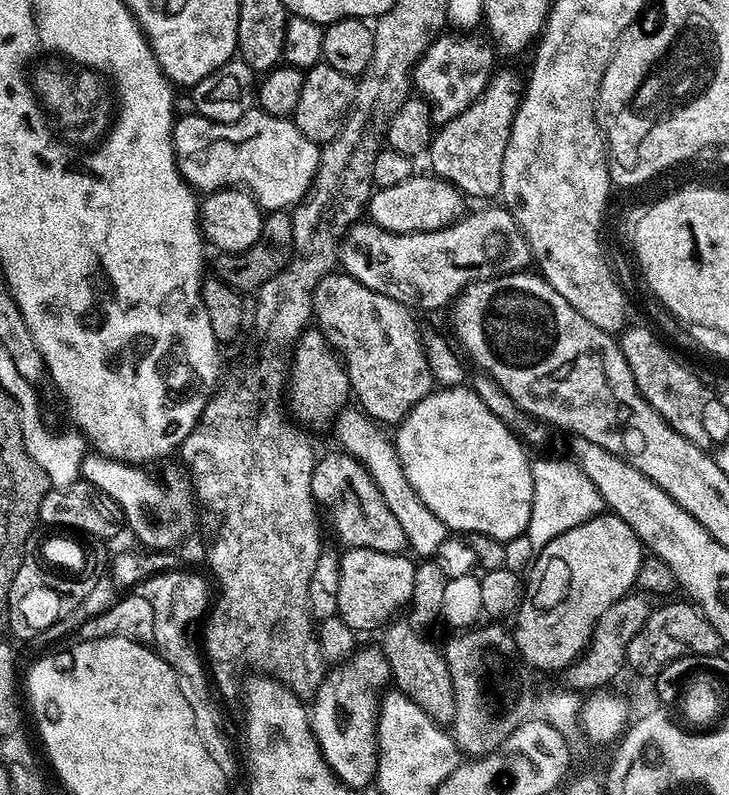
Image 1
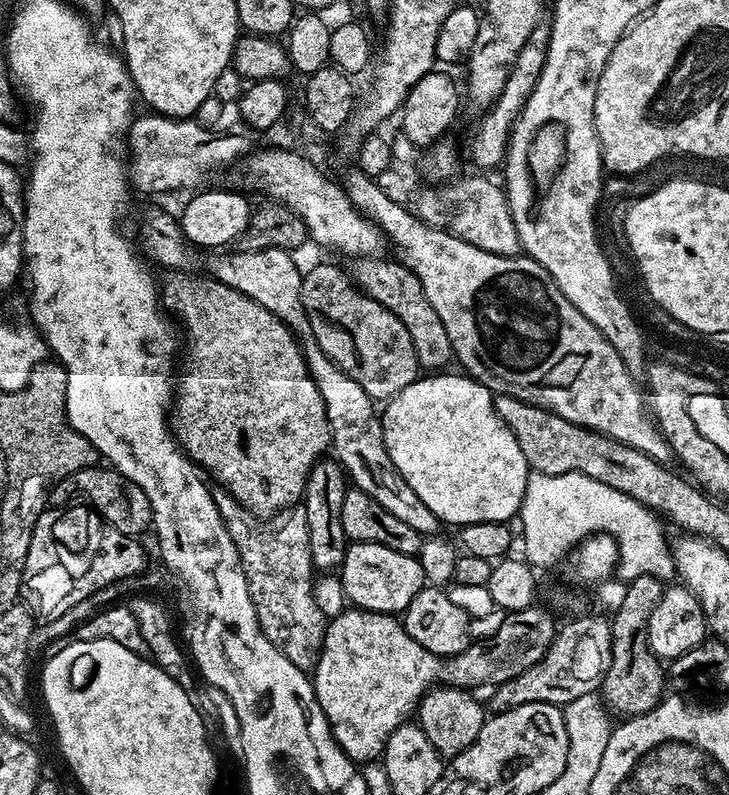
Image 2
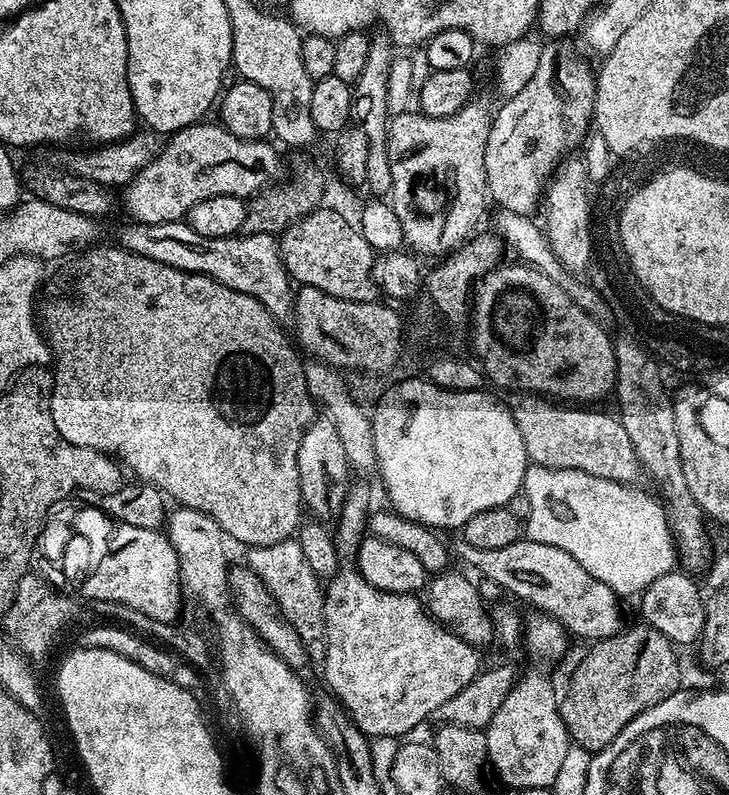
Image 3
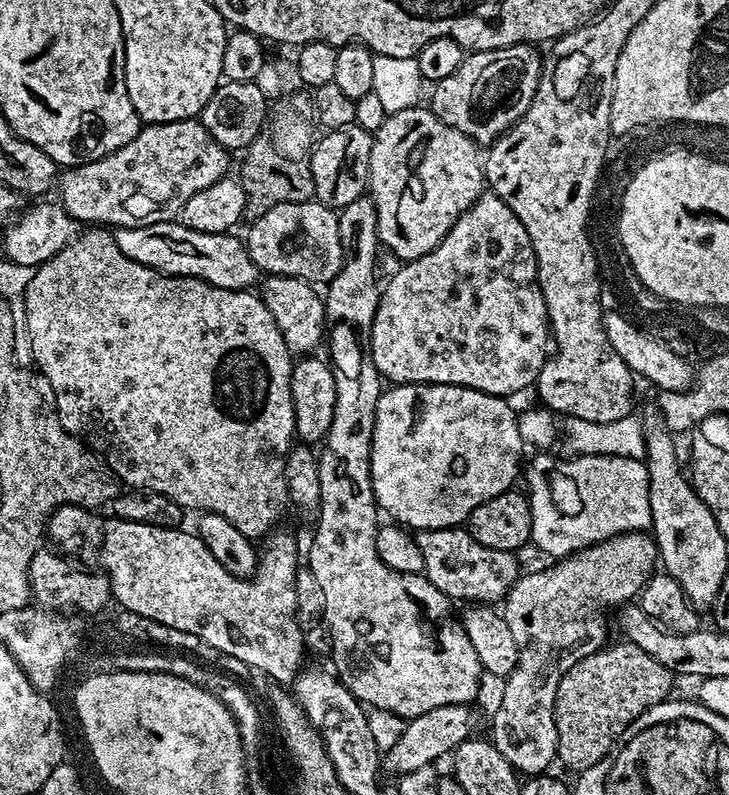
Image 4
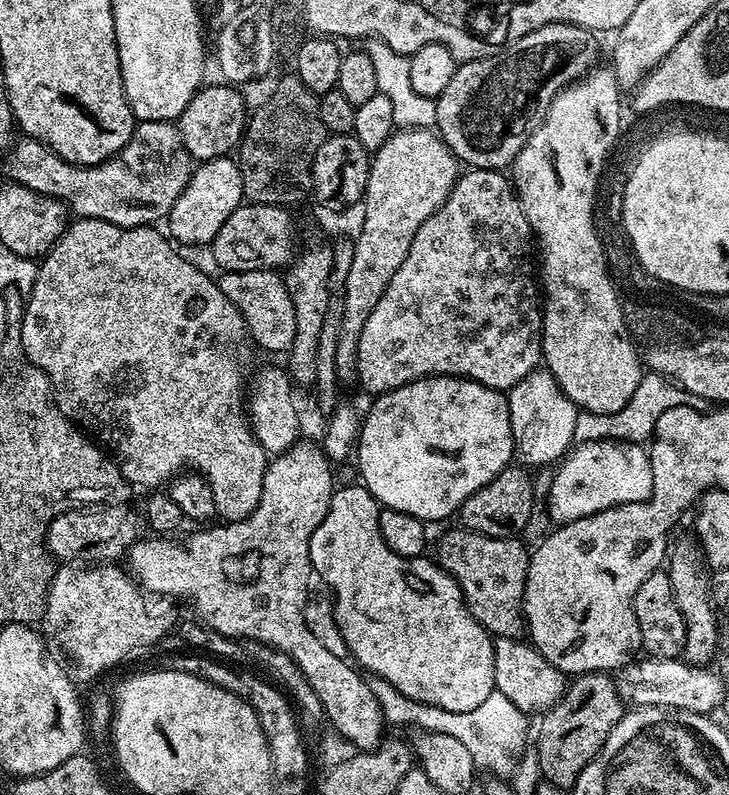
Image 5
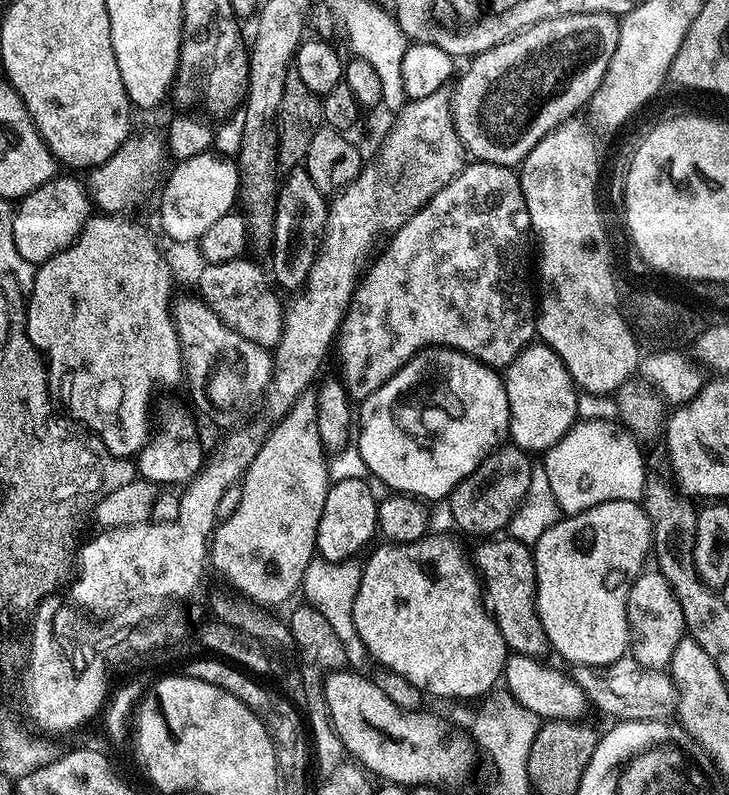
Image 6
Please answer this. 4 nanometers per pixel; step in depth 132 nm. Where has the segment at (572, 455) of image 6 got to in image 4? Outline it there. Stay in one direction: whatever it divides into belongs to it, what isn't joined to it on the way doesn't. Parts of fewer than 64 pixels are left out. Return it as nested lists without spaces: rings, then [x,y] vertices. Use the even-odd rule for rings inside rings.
[[[536,454],[536,457],[532,460],[532,465],[527,465],[526,476],[528,472],[528,488],[526,487],[527,495],[532,501],[532,539],[531,543],[533,545],[537,544],[546,555],[552,556],[548,558],[563,558],[565,556],[571,556],[574,552],[579,552],[581,548],[588,548],[591,544],[600,544],[604,540],[609,540],[611,536],[620,536],[623,532],[643,532],[645,530],[651,529],[652,527],[652,515],[650,514],[650,490],[648,489],[648,465],[644,460],[635,460],[634,458],[618,458],[617,456],[577,456],[575,460],[565,460],[557,458],[555,455],[548,456],[552,454]]]

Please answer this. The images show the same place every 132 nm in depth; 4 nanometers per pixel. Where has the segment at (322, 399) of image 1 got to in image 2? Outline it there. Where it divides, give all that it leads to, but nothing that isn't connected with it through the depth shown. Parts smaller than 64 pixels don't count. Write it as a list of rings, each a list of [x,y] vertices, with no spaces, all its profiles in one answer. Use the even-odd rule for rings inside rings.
[[[169,271],[165,280],[162,280],[162,304],[169,313],[176,312],[175,319],[184,323],[184,336],[188,339],[188,353],[184,356],[184,373],[180,376],[180,385],[174,388],[174,435],[177,444],[184,450],[185,456],[203,470],[209,477],[217,480],[219,487],[229,492],[243,506],[257,518],[272,516],[275,512],[284,512],[301,503],[304,498],[304,488],[308,485],[308,476],[312,467],[332,447],[332,432],[330,422],[327,421],[326,406],[315,385],[314,378],[307,370],[301,352],[301,344],[293,335],[287,324],[279,320],[265,306],[251,300],[246,294],[232,289],[228,285],[220,284],[213,278],[200,281],[198,275],[187,271]]]

